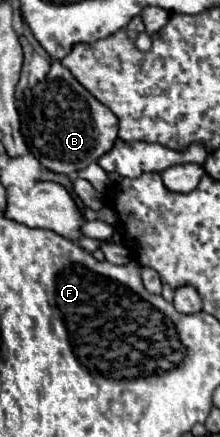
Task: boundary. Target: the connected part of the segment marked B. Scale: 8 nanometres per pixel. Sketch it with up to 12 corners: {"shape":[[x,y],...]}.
{"shape":[[53,62],[21,112],[35,158],[73,174],[107,154],[117,116]]}

